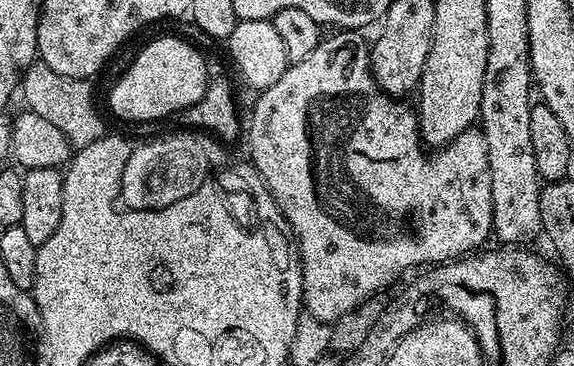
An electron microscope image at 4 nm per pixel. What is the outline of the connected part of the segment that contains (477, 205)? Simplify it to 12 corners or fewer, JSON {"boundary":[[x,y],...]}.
{"boundary":[[356,31],[246,153],[336,323],[492,233],[479,128],[429,152]]}

